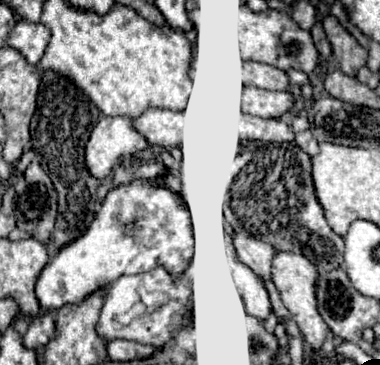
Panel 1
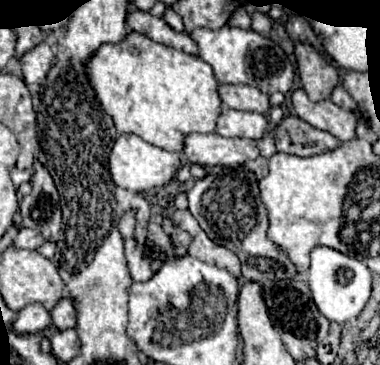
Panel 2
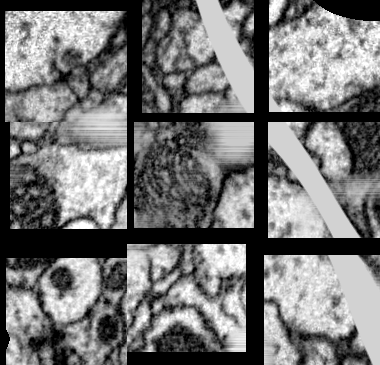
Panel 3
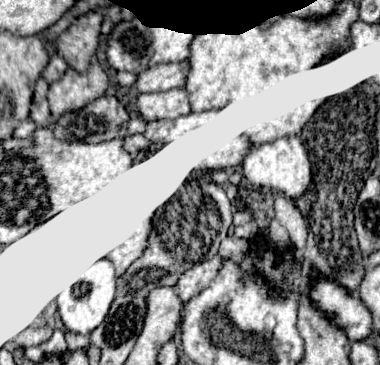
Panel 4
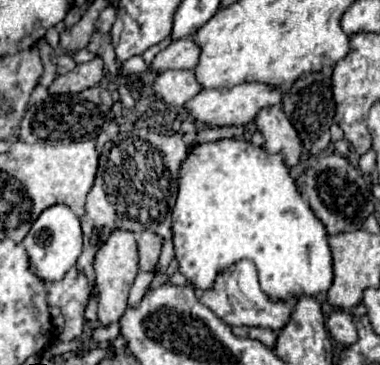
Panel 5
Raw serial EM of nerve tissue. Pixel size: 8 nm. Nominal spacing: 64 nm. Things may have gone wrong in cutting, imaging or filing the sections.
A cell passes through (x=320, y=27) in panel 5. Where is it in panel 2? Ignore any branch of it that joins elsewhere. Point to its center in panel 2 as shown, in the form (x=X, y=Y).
(x=161, y=94)

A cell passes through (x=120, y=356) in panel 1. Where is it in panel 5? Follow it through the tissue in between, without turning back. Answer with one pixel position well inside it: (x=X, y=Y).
(x=267, y=336)

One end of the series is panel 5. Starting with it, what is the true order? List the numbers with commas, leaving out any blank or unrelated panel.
5, 3, 1, 4, 2

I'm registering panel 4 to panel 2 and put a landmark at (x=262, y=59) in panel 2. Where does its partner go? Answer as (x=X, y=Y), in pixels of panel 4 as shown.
(x=133, y=38)

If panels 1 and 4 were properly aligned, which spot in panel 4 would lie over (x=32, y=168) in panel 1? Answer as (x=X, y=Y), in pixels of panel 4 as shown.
(x=371, y=188)

